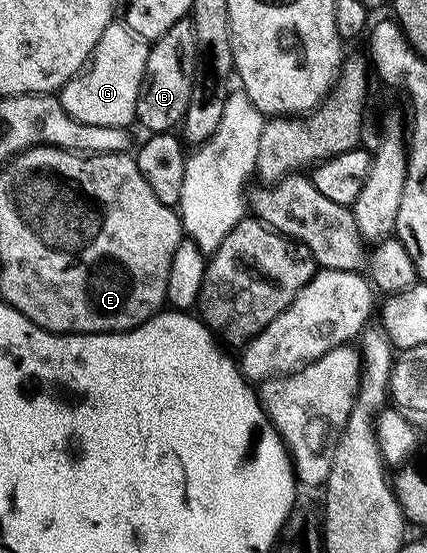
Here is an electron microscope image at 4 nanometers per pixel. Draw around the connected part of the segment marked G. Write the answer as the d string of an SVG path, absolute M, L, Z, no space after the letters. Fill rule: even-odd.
M121 20L110 22L100 40L96 40L89 62L57 91L58 103L80 124L98 124L100 128L129 127L136 119L136 96L140 96L149 51L147 39L129 30Z

